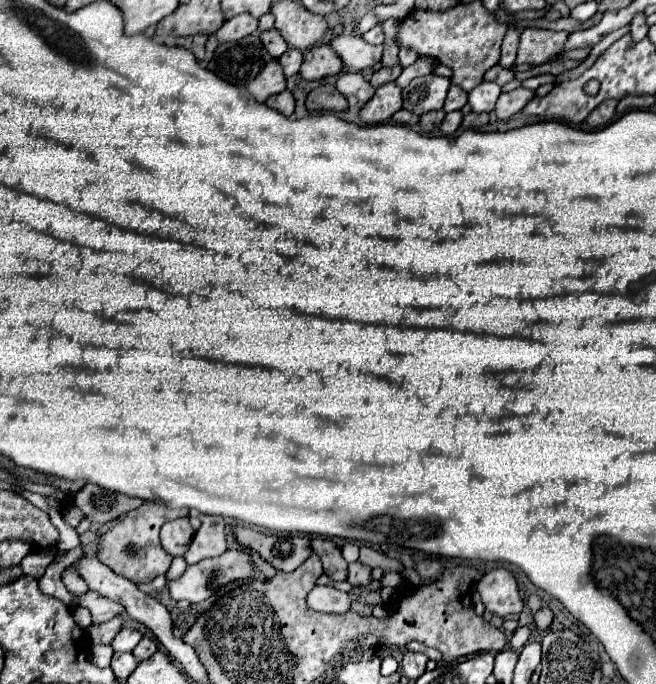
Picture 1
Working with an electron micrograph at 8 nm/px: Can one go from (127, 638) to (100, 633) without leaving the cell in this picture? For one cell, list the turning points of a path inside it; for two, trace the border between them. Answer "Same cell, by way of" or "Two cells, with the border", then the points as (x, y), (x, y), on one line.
Two cells, with the border (111, 645), (111, 642), (113, 642), (115, 636), (117, 636), (117, 634), (122, 630), (122, 627), (126, 625)

